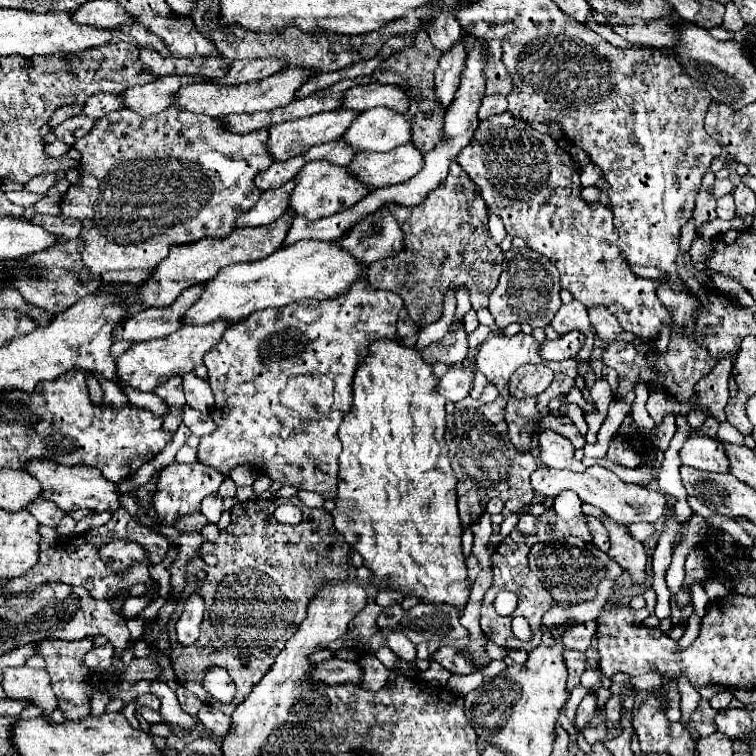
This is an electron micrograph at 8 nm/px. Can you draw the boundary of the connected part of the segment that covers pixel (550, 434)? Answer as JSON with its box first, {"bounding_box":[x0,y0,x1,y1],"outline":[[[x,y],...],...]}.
{"bounding_box":[537,429,585,471],"outline":[[[543,429],[537,437],[539,441],[539,461],[545,467],[553,469],[569,469],[569,471],[583,471],[585,465],[575,459],[575,447],[569,439],[559,435],[553,429]]]}

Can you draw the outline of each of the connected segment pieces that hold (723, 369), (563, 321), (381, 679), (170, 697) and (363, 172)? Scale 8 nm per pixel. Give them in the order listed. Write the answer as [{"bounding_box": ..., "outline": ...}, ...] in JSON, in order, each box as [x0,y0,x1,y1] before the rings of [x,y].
[{"bounding_box":[697,353,733,421],"outline":[[[725,353],[717,359],[715,369],[697,385],[699,409],[709,409],[709,415],[725,421],[725,401],[729,399],[729,373],[733,369],[733,353]]]},{"bounding_box":[551,299,593,361],"outline":[[[573,299],[571,303],[567,305],[561,305],[559,311],[555,313],[555,319],[551,321],[551,327],[557,331],[557,333],[569,333],[573,329],[581,329],[585,335],[587,335],[587,341],[585,341],[585,347],[579,351],[577,359],[579,361],[587,361],[591,351],[593,351],[593,331],[591,331],[591,323],[589,323],[589,317],[587,317],[587,309],[583,303],[579,303],[577,299]]]},{"bounding_box":[359,653,389,689],"outline":[[[367,653],[359,659],[359,663],[363,663],[363,671],[365,671],[365,677],[361,681],[361,685],[365,689],[381,689],[389,677],[389,671],[385,669],[385,665],[373,655],[373,653]]]},{"bounding_box":[151,681,197,731],"outline":[[[155,681],[153,687],[151,687],[151,693],[161,701],[159,715],[165,723],[169,723],[177,729],[183,729],[183,731],[195,731],[197,721],[181,709],[181,705],[177,701],[177,695],[163,681]]]},{"bounding_box":[347,145,423,189],"outline":[[[399,145],[389,153],[355,153],[347,171],[371,189],[411,179],[423,169],[423,155],[411,145]]]}]

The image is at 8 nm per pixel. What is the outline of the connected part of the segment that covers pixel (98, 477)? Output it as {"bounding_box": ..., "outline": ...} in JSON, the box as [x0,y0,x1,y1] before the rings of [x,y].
{"bounding_box":[25,459,119,513],"outline":[[[33,459],[27,461],[25,471],[31,473],[41,483],[41,495],[53,503],[57,503],[59,509],[65,513],[75,509],[93,509],[93,511],[115,511],[119,507],[119,491],[113,483],[105,481],[105,477],[99,473],[99,469],[91,469],[87,465],[73,465],[65,467],[55,461],[47,459]]]}

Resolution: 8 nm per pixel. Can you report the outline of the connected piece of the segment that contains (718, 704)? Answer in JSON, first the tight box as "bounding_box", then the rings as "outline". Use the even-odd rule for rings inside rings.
{"bounding_box":[709,689,735,709],"outline":[[[721,689],[709,703],[711,703],[711,707],[713,709],[725,709],[725,707],[729,707],[731,705],[731,701],[733,701],[735,697],[733,697],[733,693],[731,693],[731,689]]]}

